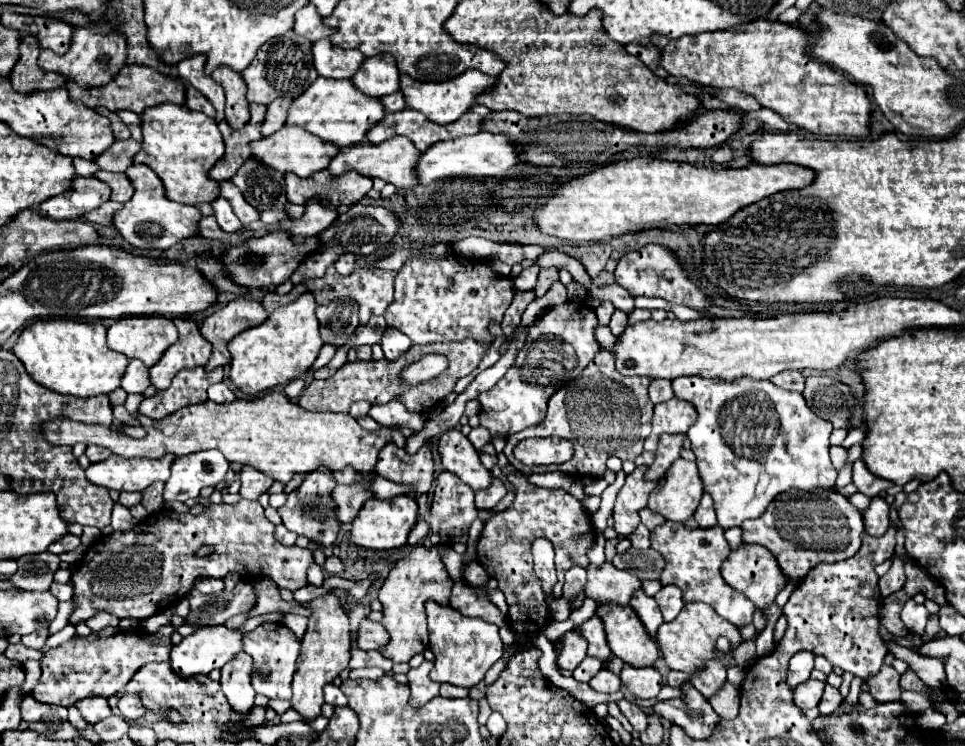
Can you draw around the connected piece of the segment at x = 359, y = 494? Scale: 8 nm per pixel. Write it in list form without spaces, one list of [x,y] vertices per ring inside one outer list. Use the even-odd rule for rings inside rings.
[[[358,480],[358,482],[350,484],[350,486],[336,486],[336,488],[334,488],[332,496],[334,496],[334,500],[336,500],[338,508],[340,508],[336,518],[338,518],[342,524],[352,522],[352,520],[356,518],[356,514],[358,514],[358,508],[360,508],[368,498],[372,498],[370,484],[372,484],[370,480]]]

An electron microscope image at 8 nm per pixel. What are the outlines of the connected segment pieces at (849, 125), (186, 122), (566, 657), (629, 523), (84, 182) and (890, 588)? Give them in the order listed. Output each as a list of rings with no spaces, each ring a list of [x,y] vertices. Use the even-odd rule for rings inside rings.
[[[754,20],[752,24],[738,24],[724,32],[702,32],[700,36],[682,36],[680,40],[670,40],[660,52],[660,64],[670,76],[688,78],[700,86],[714,88],[736,88],[754,96],[764,108],[774,110],[786,122],[796,124],[810,132],[820,134],[844,134],[844,136],[868,136],[870,102],[862,86],[840,76],[838,70],[820,64],[806,56],[806,34],[804,30],[770,20]]]
[[[160,104],[160,106],[152,106],[146,108],[140,114],[142,120],[142,148],[140,152],[134,156],[134,162],[142,162],[146,166],[150,166],[158,178],[164,184],[166,190],[166,198],[180,202],[180,204],[196,204],[196,202],[212,202],[214,198],[218,198],[218,182],[208,180],[208,170],[224,156],[224,142],[222,142],[222,134],[216,126],[214,118],[208,118],[204,112],[194,112],[190,108],[176,106],[176,104]]]
[[[570,630],[558,640],[558,666],[572,672],[586,658],[586,640],[580,632]]]
[[[636,466],[632,474],[626,476],[626,484],[618,492],[616,504],[614,504],[614,530],[618,536],[628,536],[636,530],[640,524],[638,512],[646,506],[648,494],[656,488],[656,482],[644,480],[648,466]]]
[[[74,176],[74,180],[72,180],[72,190],[84,190],[84,188],[94,188],[94,190],[98,190],[104,200],[110,196],[110,188],[108,188],[104,182],[96,180],[94,176],[90,176],[90,178]]]
[[[892,556],[892,566],[890,570],[879,579],[878,586],[879,592],[882,596],[888,596],[896,590],[900,590],[904,586],[904,562],[902,560],[908,560],[908,558],[900,558],[900,556]]]

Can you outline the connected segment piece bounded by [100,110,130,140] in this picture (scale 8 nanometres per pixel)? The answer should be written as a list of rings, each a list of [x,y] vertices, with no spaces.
[[[100,110],[100,114],[104,114],[104,116],[108,116],[110,118],[110,124],[112,124],[112,132],[114,132],[114,136],[116,136],[116,140],[126,140],[126,138],[130,138],[130,130],[126,128],[126,124],[114,114],[114,112],[108,112],[108,110]]]

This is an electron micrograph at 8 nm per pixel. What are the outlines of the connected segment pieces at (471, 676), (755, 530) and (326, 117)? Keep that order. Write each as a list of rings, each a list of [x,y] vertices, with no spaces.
[[[428,600],[426,614],[428,614],[430,650],[436,656],[434,668],[430,672],[430,678],[434,682],[450,682],[456,686],[472,688],[484,678],[488,668],[502,658],[504,644],[500,640],[496,624],[488,624],[480,618],[464,616],[450,606],[436,604],[434,600]]]
[[[832,490],[782,492],[772,500],[764,516],[746,520],[742,524],[744,544],[760,544],[768,548],[788,580],[800,582],[810,568],[820,562],[838,562],[852,558],[860,548],[860,534],[864,532],[862,512],[856,510],[842,494]]]
[[[318,76],[318,80],[312,82],[312,88],[308,88],[304,96],[298,96],[292,102],[292,108],[288,110],[286,126],[300,126],[306,132],[318,136],[320,140],[342,148],[362,142],[366,130],[372,124],[380,122],[384,116],[386,112],[378,98],[358,92],[348,80],[324,80],[322,76]]]

